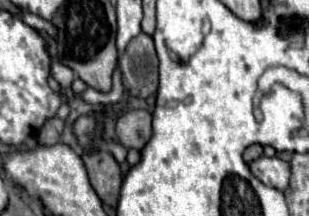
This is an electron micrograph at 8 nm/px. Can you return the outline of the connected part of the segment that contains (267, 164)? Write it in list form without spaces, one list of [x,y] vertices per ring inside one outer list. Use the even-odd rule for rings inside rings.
[[[261,156],[259,160],[251,162],[249,168],[267,186],[273,186],[277,190],[285,190],[285,186],[289,186],[289,164],[279,158]]]

